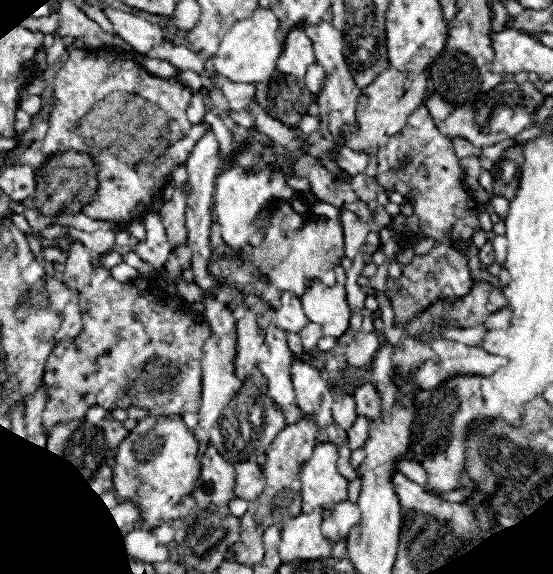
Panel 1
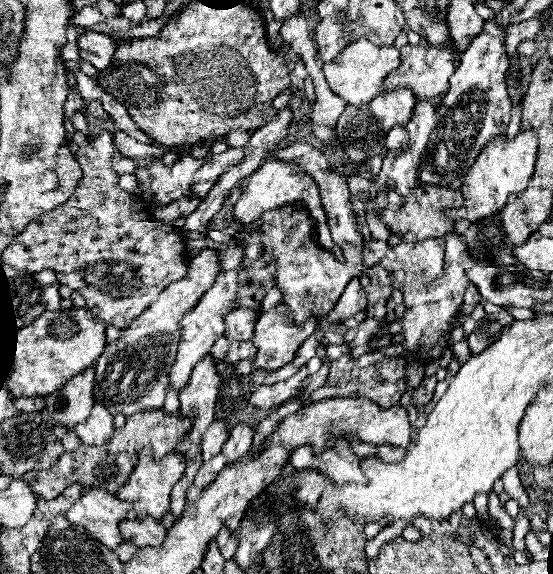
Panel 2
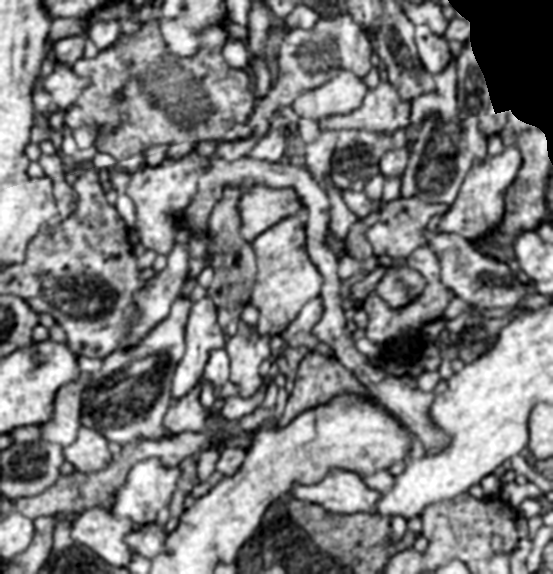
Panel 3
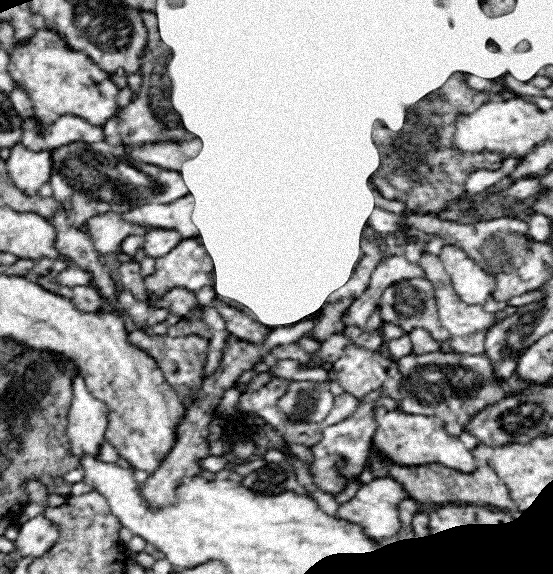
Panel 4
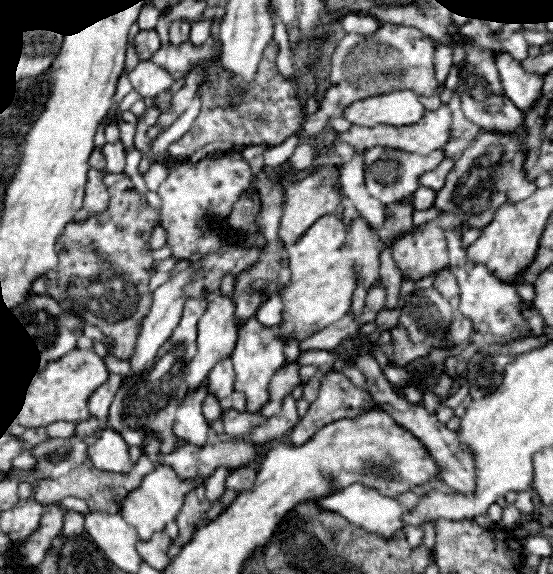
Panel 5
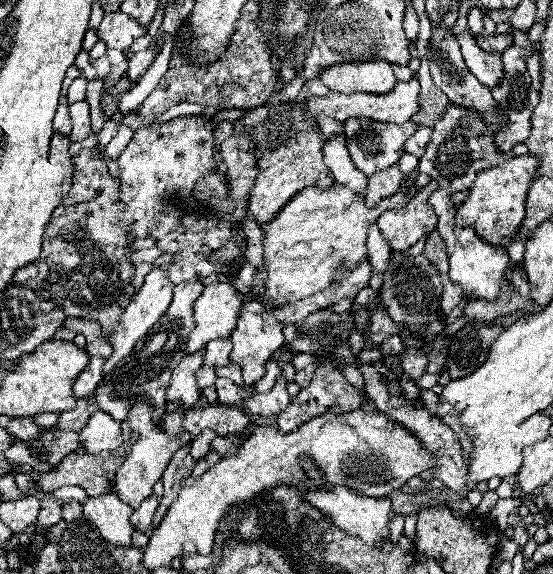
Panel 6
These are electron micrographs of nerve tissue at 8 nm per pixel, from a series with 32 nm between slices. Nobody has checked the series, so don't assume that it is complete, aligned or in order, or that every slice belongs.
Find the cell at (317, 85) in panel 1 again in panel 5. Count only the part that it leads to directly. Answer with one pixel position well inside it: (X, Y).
(435, 179)

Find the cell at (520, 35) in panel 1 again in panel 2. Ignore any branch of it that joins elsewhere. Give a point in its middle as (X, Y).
(541, 254)

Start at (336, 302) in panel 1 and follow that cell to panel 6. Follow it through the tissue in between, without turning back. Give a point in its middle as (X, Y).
(258, 336)

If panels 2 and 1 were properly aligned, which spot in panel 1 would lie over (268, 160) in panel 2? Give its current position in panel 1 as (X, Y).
(220, 175)

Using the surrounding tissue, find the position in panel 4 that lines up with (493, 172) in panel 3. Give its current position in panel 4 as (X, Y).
(448, 444)

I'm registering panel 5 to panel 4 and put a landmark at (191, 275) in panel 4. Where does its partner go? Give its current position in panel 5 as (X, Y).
(267, 359)

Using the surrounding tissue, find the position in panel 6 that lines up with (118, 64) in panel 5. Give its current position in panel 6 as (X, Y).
(83, 15)

